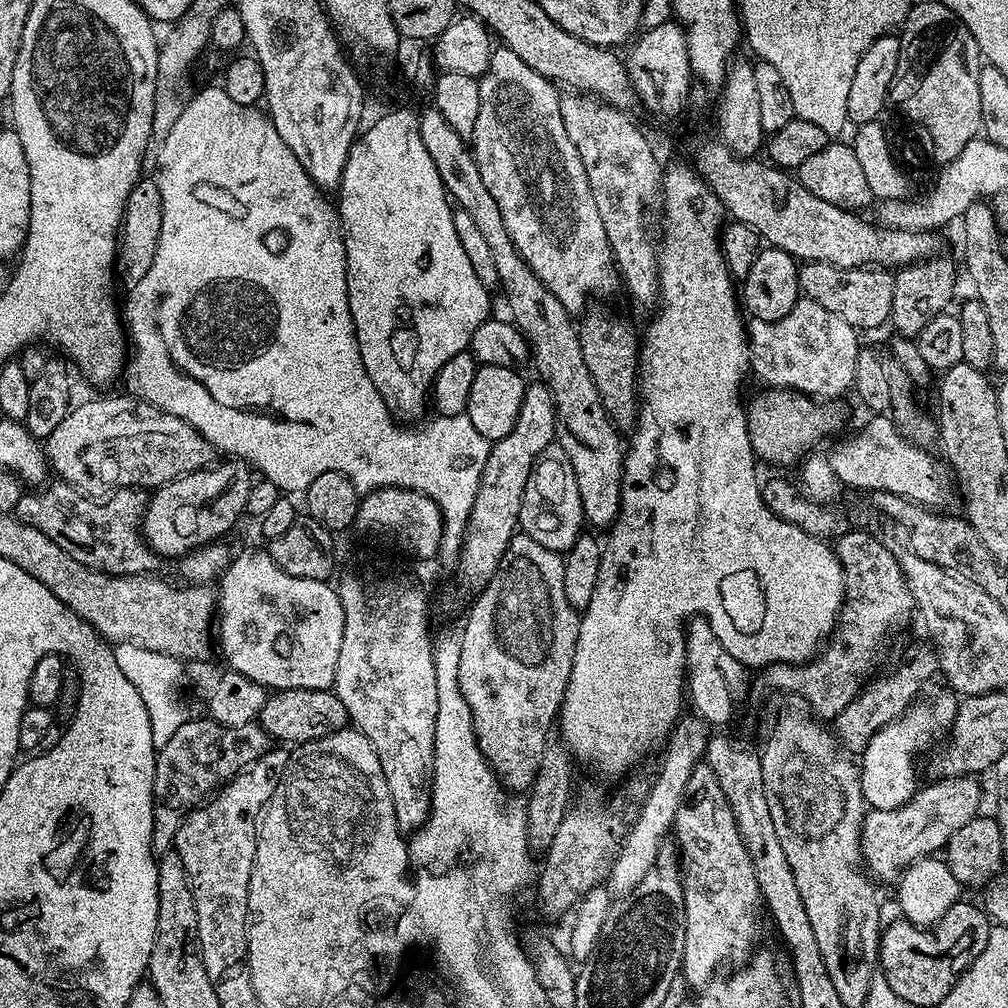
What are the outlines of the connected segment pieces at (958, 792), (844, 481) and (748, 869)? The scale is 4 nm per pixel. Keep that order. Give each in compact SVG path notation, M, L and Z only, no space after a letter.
M975 775L940 778L935 781L937 784L928 784L925 788L923 785L915 795L894 810L874 808L865 811L864 821L860 823L860 858L869 877L876 882L879 880L896 882L916 860L931 857L947 849L948 839L958 834L958 830L962 830L962 826L966 826L966 822L970 822L981 811L980 784L976 780L979 779Z
M873 415L853 436L848 436L833 452L827 453L830 466L841 485L848 488L865 488L868 494L889 492L898 494L915 504L931 510L940 510L943 504L954 500L954 480L949 469L931 455L927 448L919 448L900 435L896 424L887 415Z
M701 762L686 782L675 834L684 885L682 980L689 989L699 990L711 982L723 964L740 966L753 955L760 936L760 912L762 916L762 897L754 878L754 866L730 814L726 794L722 794L722 786L718 786L718 778L714 778L714 770L706 762Z

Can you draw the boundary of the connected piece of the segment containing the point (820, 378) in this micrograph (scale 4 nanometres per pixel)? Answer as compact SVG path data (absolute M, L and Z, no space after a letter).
M801 298L797 300L794 310L786 314L786 318L778 318L774 322L749 319L746 324L748 330L748 350L750 353L751 371L756 371L760 380L765 380L765 385L773 388L786 388L811 396L821 402L832 402L844 391L851 389L855 382L855 362L862 349L857 329L850 326L850 322L842 322L830 310L818 306L818 302Z

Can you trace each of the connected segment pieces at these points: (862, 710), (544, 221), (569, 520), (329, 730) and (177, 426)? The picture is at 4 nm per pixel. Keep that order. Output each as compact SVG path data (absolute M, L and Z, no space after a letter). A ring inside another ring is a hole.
M927 647L914 649L893 672L886 673L876 681L873 679L859 696L852 699L850 706L846 706L846 710L842 710L842 714L836 716L834 735L845 753L863 753L870 738L874 738L878 730L899 720L909 708L917 703L916 695L927 686L928 679L932 675L935 677L940 671L940 660L936 656L935 647Z
M503 46L493 51L488 70L479 77L479 82L478 122L474 122L470 137L472 157L478 162L478 174L482 174L486 190L490 190L491 197L498 204L502 222L506 222L506 234L510 234L530 270L538 274L546 290L558 298L569 314L583 313L588 296L610 291L618 284L618 273L598 206L594 206L594 194L590 190L582 158L578 158L578 150L574 150L574 142L570 142L566 125L562 123L557 85L538 74L538 70L526 66L514 50Z
M553 444L536 459L531 468L530 478L523 490L522 508L519 510L519 529L540 546L564 554L582 534L585 522L570 460L558 444Z
M282 689L273 691L262 706L258 723L273 741L284 746L305 744L349 727L346 706L335 691L326 689ZM281 740L281 741L280 741Z
M131 394L104 396L101 400L78 403L62 418L62 423L46 441L46 459L51 471L56 472L63 483L77 488L89 498L104 498L117 488L143 488L155 490L182 478L191 472L209 467L218 453L194 426L184 423L176 416L166 414L158 406L146 403Z

